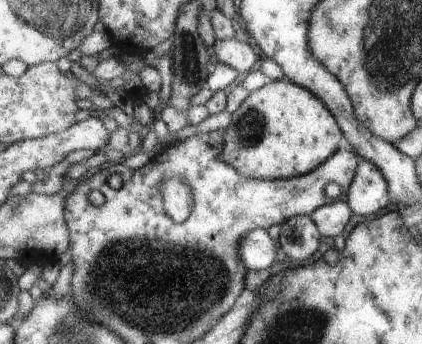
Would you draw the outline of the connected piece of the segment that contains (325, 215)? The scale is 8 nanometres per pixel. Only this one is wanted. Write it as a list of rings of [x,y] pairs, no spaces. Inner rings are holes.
[[[338,196],[333,199],[333,203],[316,209],[310,217],[313,219],[313,223],[319,228],[322,236],[333,238],[336,235],[341,235],[342,231],[346,229],[346,225],[350,223],[352,215],[354,213],[346,197],[340,198]]]

